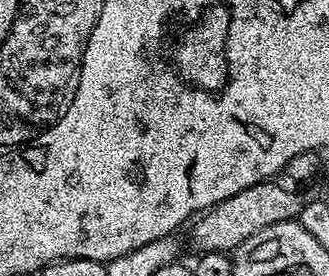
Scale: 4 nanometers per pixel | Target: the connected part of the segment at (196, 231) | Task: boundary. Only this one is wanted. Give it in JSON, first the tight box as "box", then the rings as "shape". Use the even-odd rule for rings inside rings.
{"box":[191,179,306,253],"shape":[[[275,179],[263,180],[261,184],[250,186],[208,209],[191,225],[192,244],[197,253],[227,252],[235,253],[237,248],[246,242],[258,230],[266,230],[266,226],[274,226],[278,222],[295,220],[299,217],[306,203],[305,197],[291,192],[284,184],[276,184]],[[196,224],[196,225],[195,225]]]}

